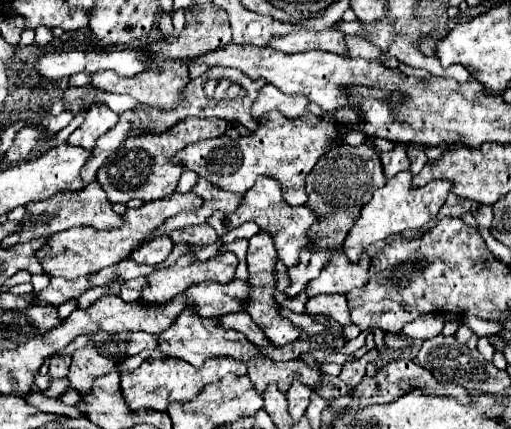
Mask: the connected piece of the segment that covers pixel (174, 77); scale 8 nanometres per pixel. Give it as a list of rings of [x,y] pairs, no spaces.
[[[170,65],[170,69],[150,71],[150,73],[142,73],[138,77],[130,77],[130,79],[124,79],[124,77],[116,75],[114,71],[100,71],[100,73],[96,73],[96,77],[92,75],[92,85],[94,87],[104,89],[104,91],[114,91],[114,93],[128,93],[134,99],[138,99],[142,105],[162,109],[162,111],[176,109],[182,103],[184,89],[186,89],[188,83],[190,83],[188,65]]]

